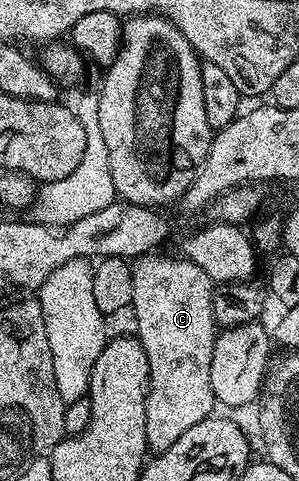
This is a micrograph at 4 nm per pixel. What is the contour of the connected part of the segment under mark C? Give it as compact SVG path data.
M160 253L146 254L132 263L133 304L131 314L137 317L135 337L147 352L149 365L149 391L145 397L147 424L145 425L145 444L150 451L160 452L171 448L187 428L199 424L199 420L214 413L215 399L211 392L211 352L219 327L213 318L213 291L215 283L199 268L199 264L186 258L160 258Z

